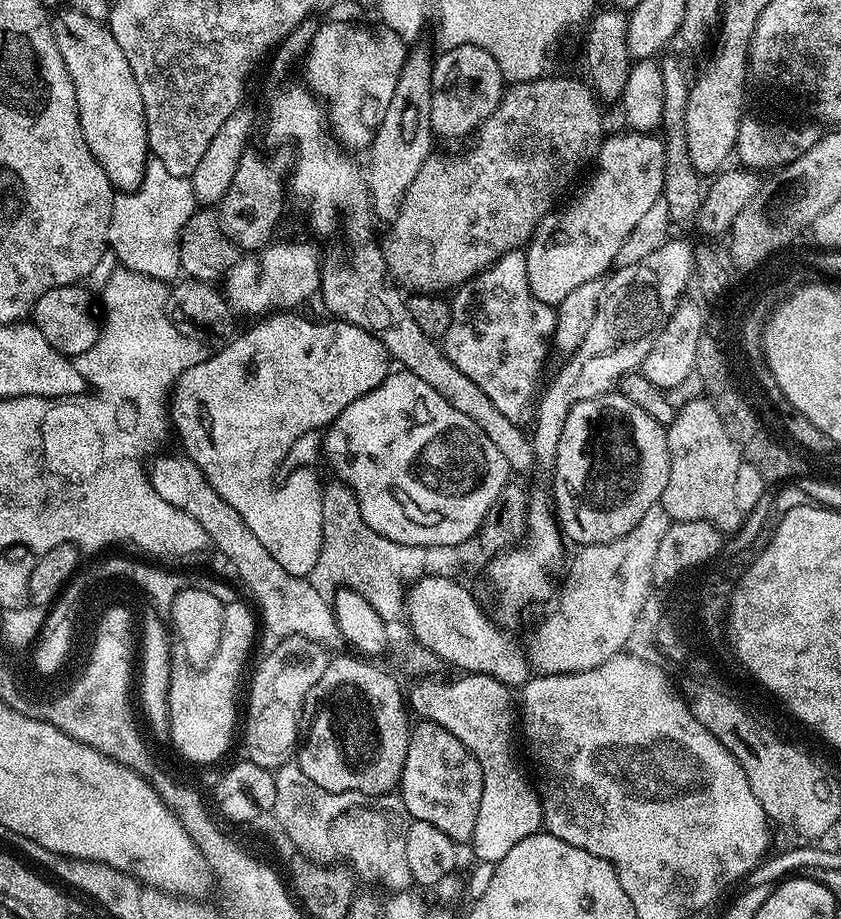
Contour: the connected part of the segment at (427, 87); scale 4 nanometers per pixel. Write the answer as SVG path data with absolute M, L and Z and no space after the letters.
M414 47L407 53L405 64L398 75L397 86L394 89L394 96L390 101L390 106L386 109L386 114L382 117L382 122L377 128L371 142L370 151L367 153L368 164L366 172L368 177L368 192L372 195L372 206L375 217L386 221L386 224L393 223L397 214L400 213L400 204L418 170L426 162L426 158L433 155L432 140L434 133L430 122L430 98L432 97L432 66L434 63L433 53L428 53L424 48Z

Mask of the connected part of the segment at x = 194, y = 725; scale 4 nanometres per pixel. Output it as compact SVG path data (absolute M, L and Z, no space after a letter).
M234 632L232 636L228 636L228 640L220 640L218 642L218 650L214 654L214 658L207 664L206 667L199 670L189 671L189 676L173 675L168 682L168 730L170 733L170 744L173 744L182 755L188 760L193 760L196 764L212 764L215 760L220 760L228 752L228 747L232 744L232 735L237 735L238 732L238 716L236 720L236 687L240 684L240 675L244 672L244 663L247 662L248 656L253 651L253 648L248 645L248 636L258 636L258 632Z

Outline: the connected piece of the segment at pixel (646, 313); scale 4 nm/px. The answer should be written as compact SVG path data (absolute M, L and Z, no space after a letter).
M669 238L664 245L658 247L658 250L654 250L652 254L647 255L640 262L617 267L604 280L604 293L594 310L594 322L590 322L590 330L586 330L586 338L582 338L582 346L575 348L569 355L572 357L557 370L556 377L549 384L547 381L539 393L538 405L534 410L534 427L530 432L532 450L536 455L537 465L555 465L558 438L562 434L562 426L566 424L566 414L570 412L572 405L586 398L602 396L605 392L613 391L614 385L620 377L627 372L637 371L643 365L649 351L649 340L656 330L656 325L660 324L661 309L666 298L678 293L681 286L693 283L696 271L693 245L692 240Z

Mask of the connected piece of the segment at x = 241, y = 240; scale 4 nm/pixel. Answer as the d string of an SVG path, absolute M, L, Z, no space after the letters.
M248 150L238 163L234 180L220 200L218 215L222 230L245 253L259 252L273 239L280 215L284 212L286 200L286 172L272 160L267 160L260 152Z

